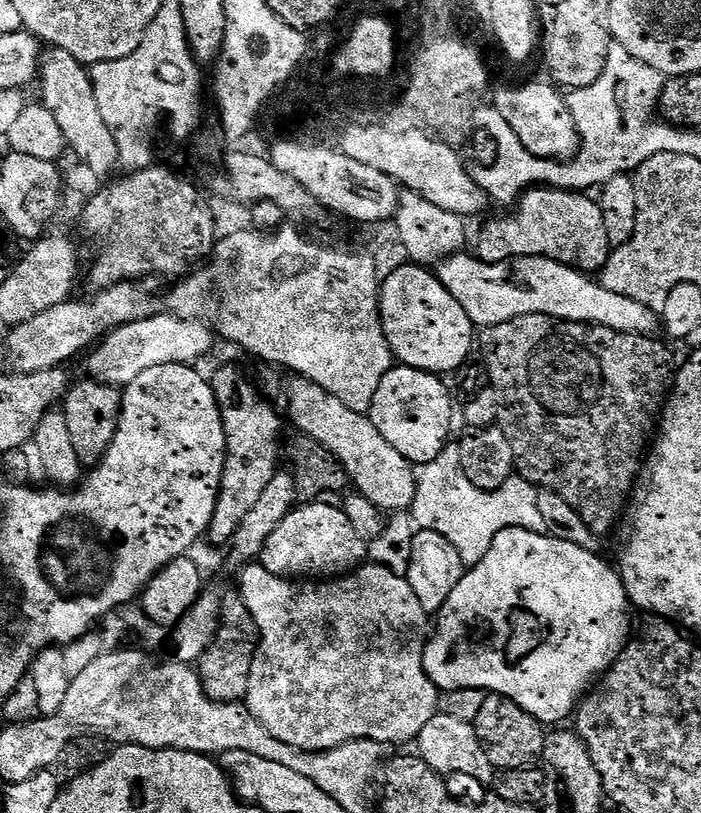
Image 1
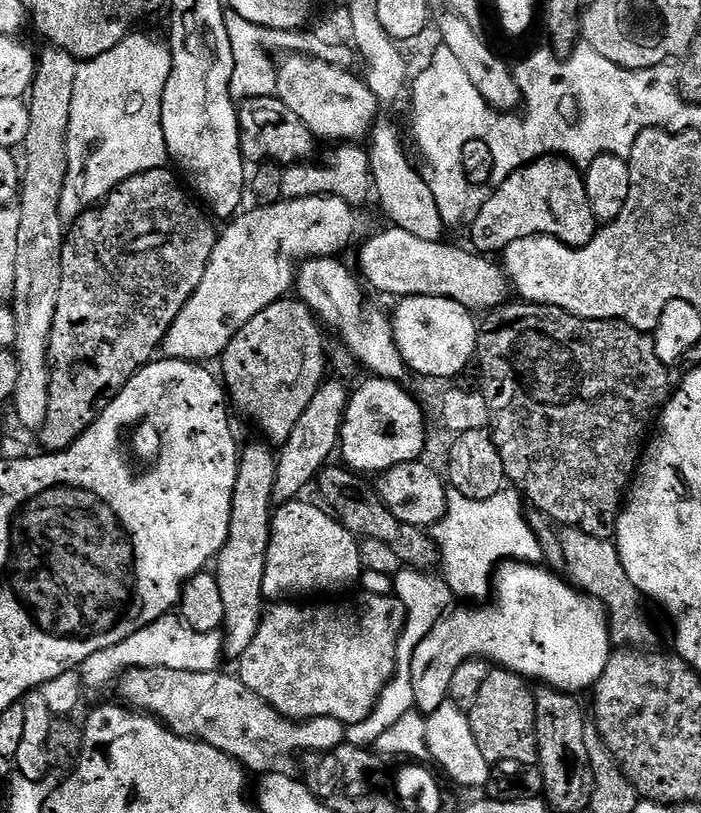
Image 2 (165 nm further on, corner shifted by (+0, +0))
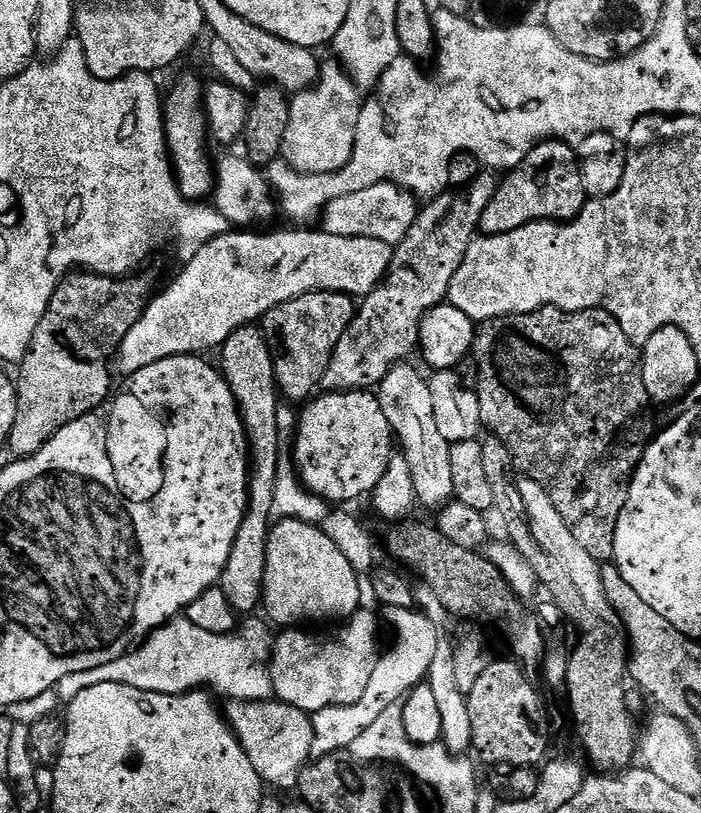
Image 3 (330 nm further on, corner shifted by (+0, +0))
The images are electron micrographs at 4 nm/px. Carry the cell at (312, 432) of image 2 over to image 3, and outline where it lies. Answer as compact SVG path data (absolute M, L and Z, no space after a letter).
M481 171L480 174L474 178L472 184L467 186L466 190L446 191L440 196L436 196L432 200L427 201L427 203L417 211L416 217L414 218L414 226L410 226L406 238L402 238L402 242L395 245L392 253L392 265L388 267L384 281L382 281L369 296L365 296L359 301L356 309L356 317L346 326L342 338L338 338L338 346L334 346L334 354L330 354L330 366L326 366L326 374L322 374L320 388L323 389L325 393L375 389L395 364L407 361L409 359L407 356L410 355L412 351L414 351L414 353L417 351L420 343L420 324L423 322L424 316L427 315L432 308L438 307L447 301L450 282L454 282L454 274L458 274L458 266L462 266L462 258L466 258L466 250L471 246L473 240L477 239L482 210L486 210L486 206L490 206L490 198L494 198L494 194L496 193L498 180L497 177L494 178L492 176L495 175L493 175L491 171Z

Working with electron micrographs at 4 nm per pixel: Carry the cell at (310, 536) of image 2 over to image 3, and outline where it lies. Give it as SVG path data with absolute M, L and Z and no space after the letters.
M277 520L268 530L263 611L268 611L267 619L273 625L284 624L280 626L300 626L305 623L303 620L343 622L361 611L359 576L320 526L298 520Z

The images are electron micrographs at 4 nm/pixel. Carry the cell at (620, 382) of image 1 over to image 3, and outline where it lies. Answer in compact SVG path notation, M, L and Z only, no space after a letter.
M539 308L521 316L503 316L497 320L483 321L475 329L475 340L472 344L472 357L477 360L478 382L475 390L480 407L480 423L491 435L496 436L506 446L515 471L520 476L529 476L538 486L550 494L550 502L562 514L562 522L570 526L570 534L581 544L586 554L595 560L608 562L614 554L614 530L618 526L618 518L622 514L622 506L626 506L628 488L632 484L632 476L644 457L645 450L654 436L652 428L652 412L646 394L646 382L642 382L642 352L637 345L626 338L626 330L618 326L618 322L608 312L600 308L591 308L581 312L564 312L560 308Z

